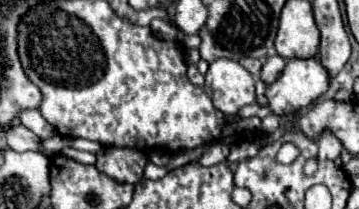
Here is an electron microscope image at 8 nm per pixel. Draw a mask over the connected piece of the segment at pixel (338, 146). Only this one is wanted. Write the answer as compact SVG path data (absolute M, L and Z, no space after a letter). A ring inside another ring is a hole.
M322 131L322 135L318 137L318 157L320 159L338 159L340 157L340 151L342 151L342 143L330 133L330 131Z

